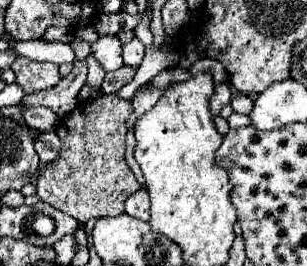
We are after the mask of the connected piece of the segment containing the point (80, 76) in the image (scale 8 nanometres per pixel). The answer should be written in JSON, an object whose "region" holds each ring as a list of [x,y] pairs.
{"region":[[[74,61],[74,69],[68,77],[64,77],[56,87],[38,91],[34,95],[26,95],[22,105],[44,105],[50,107],[58,117],[66,117],[78,105],[78,91],[86,83],[86,61]]]}

